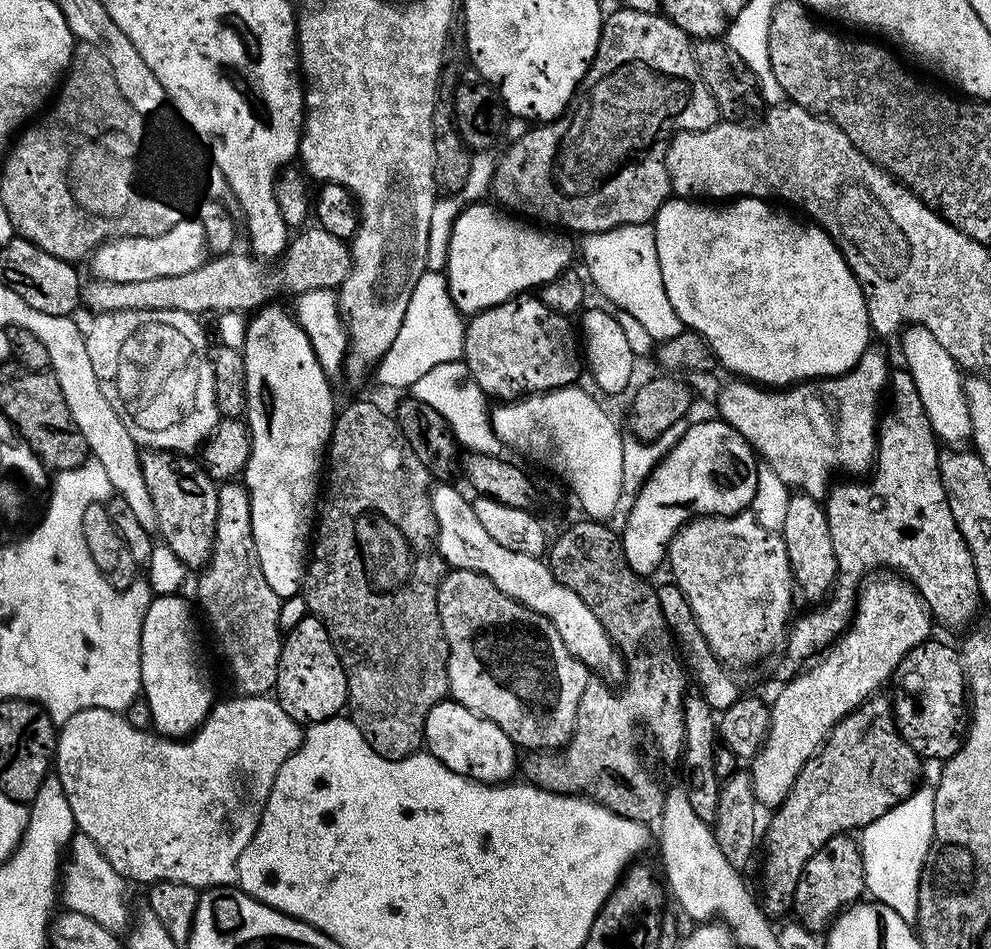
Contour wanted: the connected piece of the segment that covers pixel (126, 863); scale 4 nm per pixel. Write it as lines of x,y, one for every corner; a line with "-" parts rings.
236,694
233,697
233,700
224,700
221,704
220,701
213,703
212,711
203,724
187,738
169,738
152,730
135,728
130,726
127,715
101,708
78,710
78,714
70,717
65,724
59,725
54,753
54,774
62,782
62,790
66,794
66,802
70,802
76,827
102,849
110,866
114,866
114,870
118,870
118,874
124,877
125,881
137,880
141,886
157,884
163,880
186,882
186,886
194,886
197,890
222,888
235,881
238,858
258,830
260,815
264,812
268,795
274,786
274,778
282,762
286,762
286,758
290,758
290,754
298,751
303,744
305,729
298,722
294,722
294,718
290,718
290,714
286,714
286,710
282,710
280,703
271,695

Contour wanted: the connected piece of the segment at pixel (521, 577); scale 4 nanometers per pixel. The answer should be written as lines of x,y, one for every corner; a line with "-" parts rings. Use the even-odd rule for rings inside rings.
448,482
437,483
430,492
432,516
436,519
435,542
443,563
449,569
465,568
490,578
490,582
494,582
502,594
517,600
519,604
525,604
539,616
546,617
554,630
558,630
562,642
566,642
566,650
570,650
570,654
574,654
574,658
582,661
597,677
609,681
623,679
626,674
624,657
608,636
602,622
594,618
594,610
590,610
590,606
586,606
586,602
582,602
574,590
562,586
562,582
554,578
541,557
518,554
494,542
494,538
486,534
482,522
478,522
478,514
474,514
472,509
472,500
450,485

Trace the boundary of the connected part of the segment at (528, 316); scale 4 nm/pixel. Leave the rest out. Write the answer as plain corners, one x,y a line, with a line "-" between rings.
528,294
475,313
464,326
462,359
485,397
497,396
500,402
567,388
579,381
580,372
582,376
582,352
573,321

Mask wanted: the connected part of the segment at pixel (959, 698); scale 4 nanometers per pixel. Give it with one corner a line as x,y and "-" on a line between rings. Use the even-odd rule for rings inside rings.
937,638
923,640
902,658
892,677
892,714
902,738
925,761
943,762
956,753
966,731
966,689
960,653

